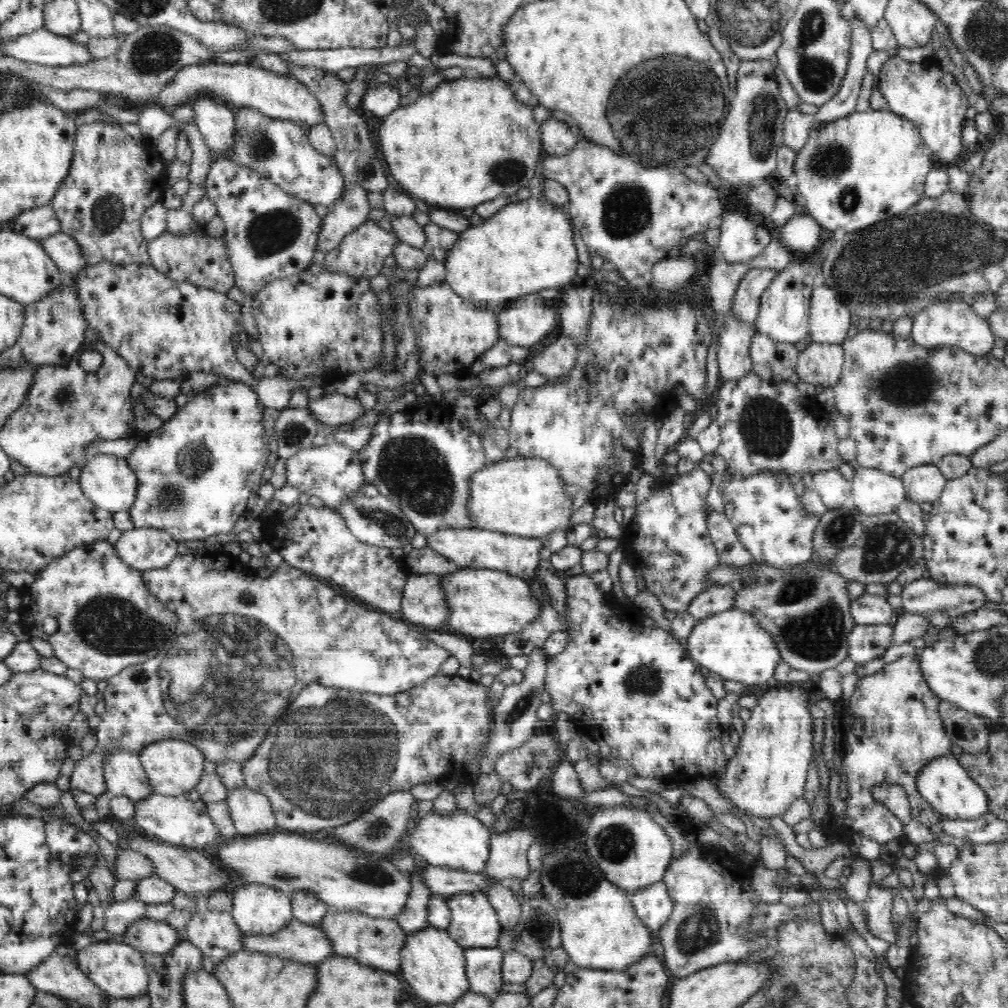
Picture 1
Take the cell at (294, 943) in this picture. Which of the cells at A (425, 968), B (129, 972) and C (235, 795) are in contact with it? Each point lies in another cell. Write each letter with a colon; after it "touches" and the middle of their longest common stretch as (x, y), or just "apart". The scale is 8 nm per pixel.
A: apart
B: apart
C: apart

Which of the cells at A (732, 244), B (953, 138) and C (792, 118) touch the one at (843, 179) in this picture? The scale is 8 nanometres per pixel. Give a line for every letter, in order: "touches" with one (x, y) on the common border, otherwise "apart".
A: apart
B: touches (911, 123)
C: touches (807, 139)

